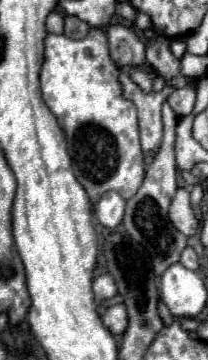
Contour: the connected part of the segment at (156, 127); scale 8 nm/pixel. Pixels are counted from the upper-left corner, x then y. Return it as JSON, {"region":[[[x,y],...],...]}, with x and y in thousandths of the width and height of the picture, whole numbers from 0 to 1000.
{"region":[[[587,208],[596,258],[663,297],[663,353],[683,386],[683,419],[740,419],[779,392],[779,319],[769,297],[788,281],[788,258],[692,258],[615,208]]]}

